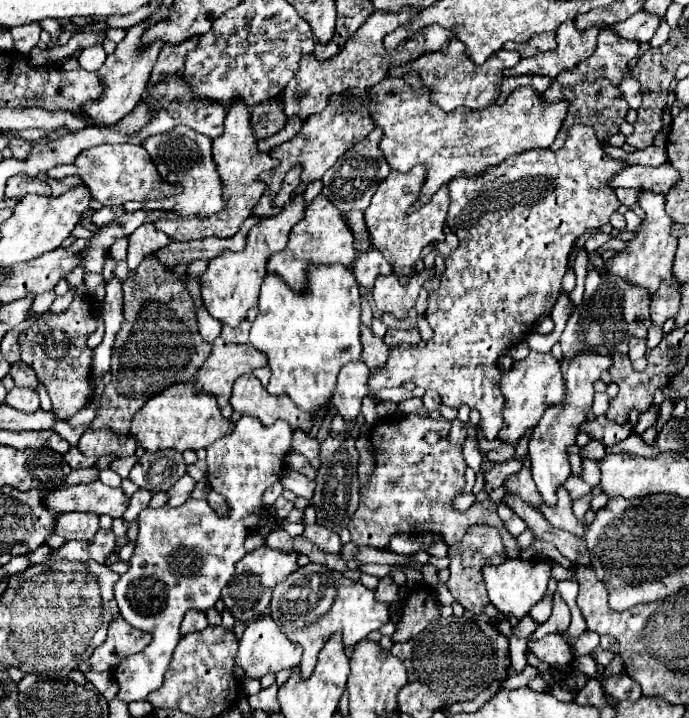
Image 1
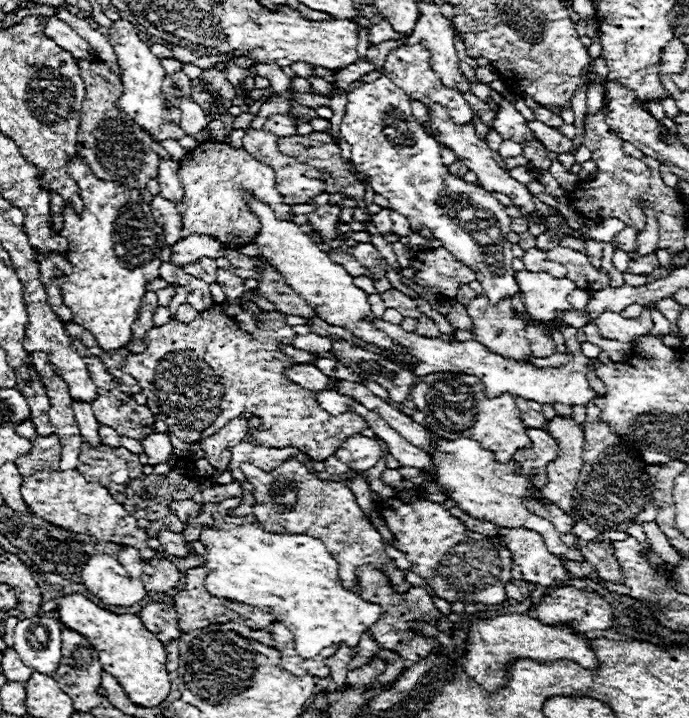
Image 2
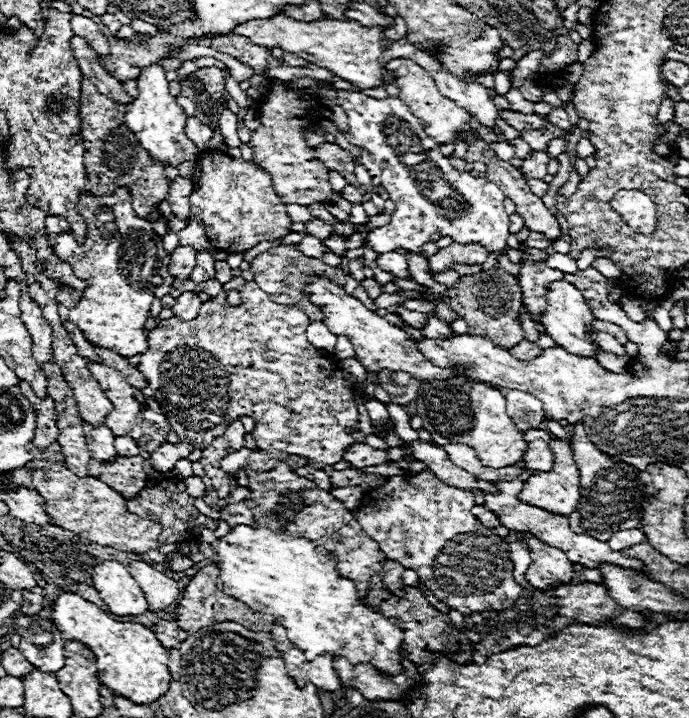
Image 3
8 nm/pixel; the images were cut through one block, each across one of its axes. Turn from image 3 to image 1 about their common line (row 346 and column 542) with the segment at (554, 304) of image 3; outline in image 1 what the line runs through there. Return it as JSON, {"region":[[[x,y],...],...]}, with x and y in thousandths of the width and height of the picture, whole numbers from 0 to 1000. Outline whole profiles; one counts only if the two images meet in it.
{"region":[[[755,777],[734,780],[723,788],[702,788],[700,805],[708,822],[711,841],[726,850],[731,858],[746,858],[749,864],[758,864],[772,844],[778,844],[787,830],[792,827],[792,816],[798,808],[798,786],[795,783],[758,783]]]}

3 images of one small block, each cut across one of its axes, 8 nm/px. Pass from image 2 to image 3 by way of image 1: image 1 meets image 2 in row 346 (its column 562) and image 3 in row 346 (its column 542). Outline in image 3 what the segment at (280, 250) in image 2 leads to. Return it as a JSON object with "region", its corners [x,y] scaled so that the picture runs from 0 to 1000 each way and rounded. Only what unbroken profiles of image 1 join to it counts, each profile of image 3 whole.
{"region":[[[453,384],[453,390],[441,398],[441,409],[444,415],[462,426],[467,432],[470,451],[479,457],[479,462],[485,462],[488,468],[499,465],[505,468],[505,474],[511,476],[514,487],[517,487],[517,501],[540,518],[552,518],[557,513],[563,515],[583,515],[592,518],[595,524],[601,524],[604,529],[630,529],[630,526],[656,526],[656,524],[673,524],[671,513],[639,513],[630,510],[621,499],[615,499],[607,487],[601,487],[601,474],[595,465],[589,465],[586,460],[569,454],[560,443],[549,440],[546,435],[534,432],[522,418],[517,418],[511,409],[502,409],[499,398],[493,398],[491,393],[470,387],[470,384]]]}

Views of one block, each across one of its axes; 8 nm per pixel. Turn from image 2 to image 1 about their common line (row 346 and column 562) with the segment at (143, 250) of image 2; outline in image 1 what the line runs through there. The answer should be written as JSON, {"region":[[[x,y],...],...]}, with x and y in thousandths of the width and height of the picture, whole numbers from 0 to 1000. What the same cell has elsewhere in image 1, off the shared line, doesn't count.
{"region":[[[566,106],[540,120],[534,134],[537,162],[557,184],[549,203],[563,231],[578,240],[592,240],[604,228],[615,228],[621,234],[607,287],[618,284],[639,259],[647,259],[668,242],[697,245],[711,231],[731,226],[737,217],[772,206],[795,206],[804,198],[824,150],[819,139],[804,145],[787,142],[787,134],[778,134],[778,128],[763,120],[746,125],[729,148],[714,145],[702,153],[662,150],[656,156],[644,156],[624,145],[621,123],[598,123],[586,111]]]}

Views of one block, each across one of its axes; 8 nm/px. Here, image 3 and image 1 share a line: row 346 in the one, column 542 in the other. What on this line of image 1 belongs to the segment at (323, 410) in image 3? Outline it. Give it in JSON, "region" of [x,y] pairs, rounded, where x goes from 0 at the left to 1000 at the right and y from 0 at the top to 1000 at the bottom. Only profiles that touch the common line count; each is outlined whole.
{"region":[[[836,173],[830,178],[824,178],[824,192],[819,198],[819,203],[813,209],[798,209],[798,206],[787,206],[787,209],[772,209],[772,212],[758,212],[755,217],[740,217],[737,223],[731,223],[726,231],[720,234],[708,234],[708,240],[702,245],[671,245],[665,251],[656,251],[650,256],[650,267],[653,267],[653,290],[650,290],[650,301],[647,301],[647,312],[650,318],[668,331],[668,343],[647,359],[647,376],[639,387],[639,401],[633,407],[624,407],[621,412],[621,432],[618,432],[618,446],[624,451],[624,457],[630,460],[630,471],[615,482],[615,485],[569,485],[566,487],[566,499],[560,504],[557,513],[540,515],[537,521],[537,532],[534,532],[534,543],[554,543],[554,540],[569,540],[569,538],[583,538],[586,532],[601,532],[604,538],[615,540],[615,543],[633,543],[642,554],[644,565],[656,565],[656,568],[668,568],[671,563],[679,563],[682,568],[691,568],[700,577],[700,602],[708,613],[720,610],[720,602],[729,596],[729,568],[731,568],[731,552],[726,546],[726,524],[729,518],[723,515],[723,499],[729,490],[746,485],[749,479],[755,479],[761,474],[763,465],[769,465],[775,460],[775,451],[784,440],[795,440],[801,435],[804,421],[813,412],[813,396],[816,387],[824,376],[824,359],[827,351],[836,340],[836,334],[851,323],[851,320],[862,320],[871,318],[877,312],[882,312],[888,295],[894,295],[900,290],[900,279],[891,270],[891,262],[882,259],[882,251],[897,242],[906,234],[909,226],[903,223],[891,223],[877,212],[877,198],[871,198],[871,192],[865,189],[865,184],[859,184],[859,178],[848,175],[848,173]]]}

